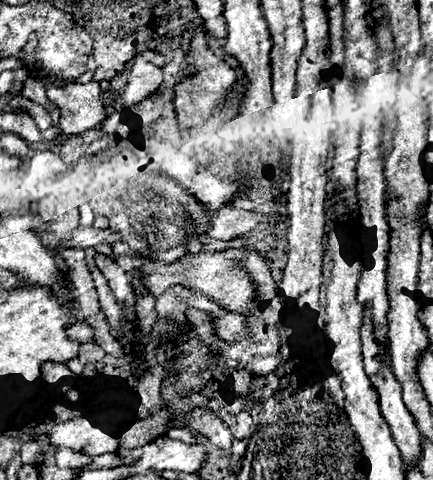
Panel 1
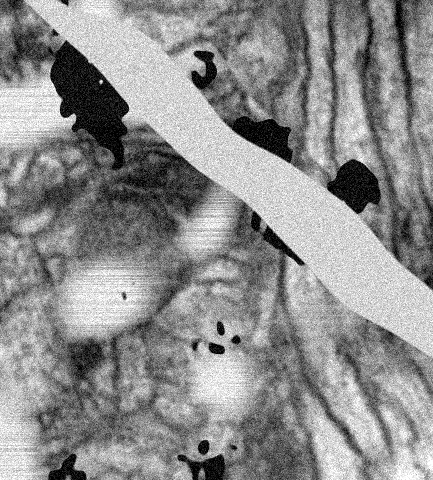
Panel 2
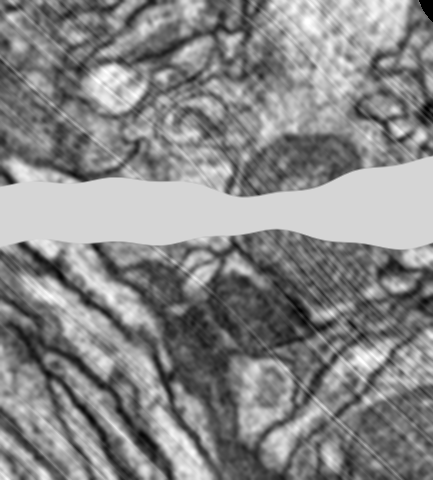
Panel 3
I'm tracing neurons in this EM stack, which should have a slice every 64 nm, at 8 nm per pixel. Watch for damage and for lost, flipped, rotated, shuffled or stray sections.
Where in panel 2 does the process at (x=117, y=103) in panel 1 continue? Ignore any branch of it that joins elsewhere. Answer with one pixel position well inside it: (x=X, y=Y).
(x=215, y=4)

